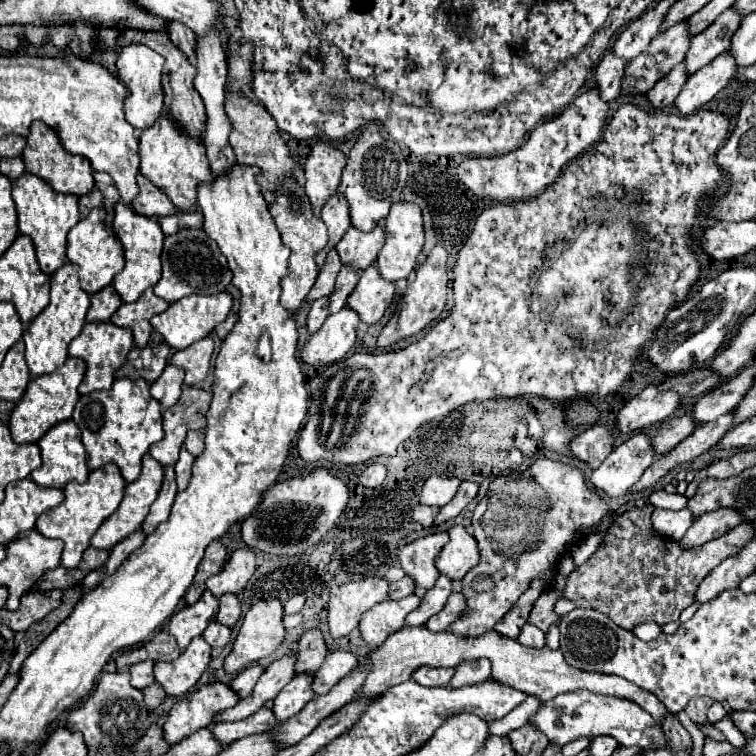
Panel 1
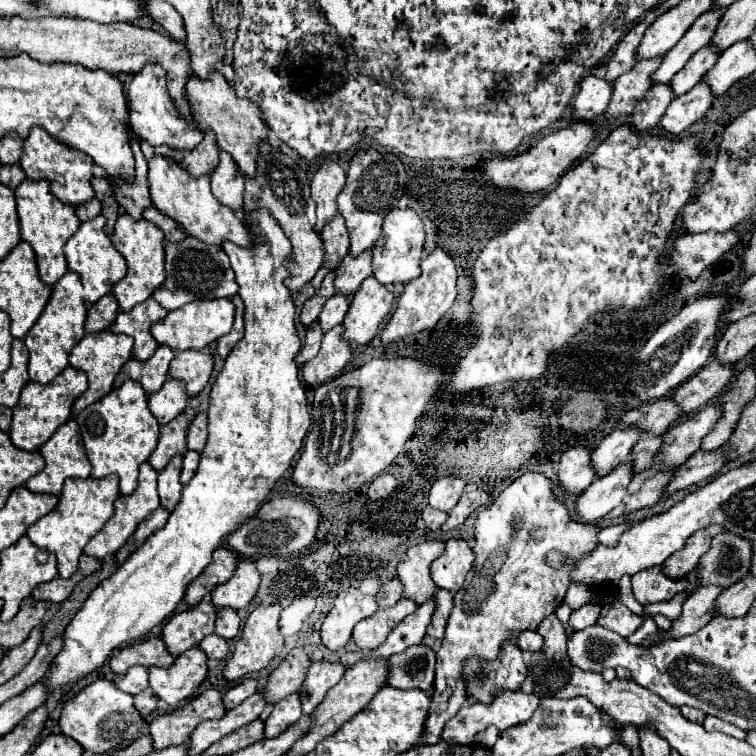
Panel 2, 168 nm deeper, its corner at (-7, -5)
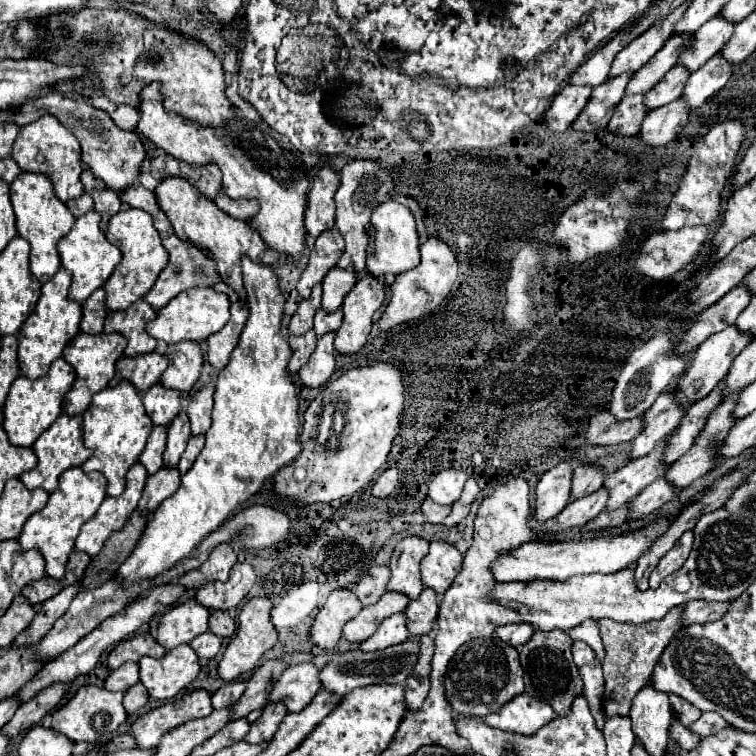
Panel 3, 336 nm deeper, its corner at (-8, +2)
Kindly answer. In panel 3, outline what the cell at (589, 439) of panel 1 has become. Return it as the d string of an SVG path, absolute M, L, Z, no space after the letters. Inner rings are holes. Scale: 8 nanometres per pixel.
M560 461L540 477L540 483L536 487L536 503L534 503L536 519L540 521L552 519L566 507L566 503L570 501L572 473L574 473L572 463Z

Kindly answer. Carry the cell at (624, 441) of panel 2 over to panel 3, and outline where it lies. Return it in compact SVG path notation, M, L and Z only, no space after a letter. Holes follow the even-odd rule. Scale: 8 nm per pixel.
M576 465L570 499L578 499L594 493L596 489L602 487L604 477L606 477L606 471L602 471L602 465Z

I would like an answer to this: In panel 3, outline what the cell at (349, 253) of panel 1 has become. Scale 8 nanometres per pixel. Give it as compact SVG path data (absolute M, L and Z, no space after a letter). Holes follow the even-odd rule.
M332 267L328 271L328 275L324 277L322 281L322 287L324 287L324 295L322 295L322 307L326 311L334 311L342 305L344 297L350 293L350 289L356 285L358 277L356 277L356 271L354 267Z

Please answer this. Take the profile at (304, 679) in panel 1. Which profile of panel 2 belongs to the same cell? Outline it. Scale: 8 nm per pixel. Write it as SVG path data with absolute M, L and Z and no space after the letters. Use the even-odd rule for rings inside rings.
M291 694L273 706L271 716L265 720L265 738L279 736L289 728L289 724L295 724L299 718L301 718L301 700L297 694Z

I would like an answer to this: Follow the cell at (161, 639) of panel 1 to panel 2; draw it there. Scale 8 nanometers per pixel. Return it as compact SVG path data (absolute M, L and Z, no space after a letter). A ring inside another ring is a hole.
M149 638L143 642L135 642L131 646L121 648L115 656L111 656L111 670L119 676L123 676L131 666L141 664L141 666L161 666L161 668L169 668L173 664L173 656L167 652L165 644L161 638Z

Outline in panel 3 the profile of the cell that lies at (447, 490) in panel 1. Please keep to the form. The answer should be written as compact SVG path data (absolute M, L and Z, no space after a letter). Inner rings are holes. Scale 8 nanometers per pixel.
M456 469L440 471L428 485L428 497L440 505L452 505L460 497L466 479L468 477L464 471Z

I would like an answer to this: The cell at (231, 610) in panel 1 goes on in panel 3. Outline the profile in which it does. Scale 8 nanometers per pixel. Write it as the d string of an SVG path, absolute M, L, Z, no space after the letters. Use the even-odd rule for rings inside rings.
M212 611L210 613L210 631L218 637L232 637L236 623L230 611Z

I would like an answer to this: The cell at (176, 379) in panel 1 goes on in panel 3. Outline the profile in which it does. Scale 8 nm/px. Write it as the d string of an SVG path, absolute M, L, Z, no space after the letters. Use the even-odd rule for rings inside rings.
M156 383L152 385L144 397L144 407L146 407L146 413L150 415L150 419L156 423L156 425L168 425L180 411L182 407L182 397L176 389L166 389L164 385Z

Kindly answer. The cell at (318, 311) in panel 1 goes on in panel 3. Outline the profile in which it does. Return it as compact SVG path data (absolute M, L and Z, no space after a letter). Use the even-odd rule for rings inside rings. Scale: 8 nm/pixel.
M310 329L308 333L304 335L298 335L298 337L288 337L288 343L292 347L292 357L290 357L290 363L288 363L288 369L290 373L294 375L306 361L308 357L314 353L314 345L316 345L316 333L314 329Z

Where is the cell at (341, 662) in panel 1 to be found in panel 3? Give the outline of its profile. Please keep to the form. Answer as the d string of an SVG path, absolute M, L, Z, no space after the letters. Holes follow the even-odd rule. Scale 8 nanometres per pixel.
M300 663L288 667L276 681L270 701L286 703L290 713L302 711L322 689L322 683L318 681L318 669L322 667L314 663Z

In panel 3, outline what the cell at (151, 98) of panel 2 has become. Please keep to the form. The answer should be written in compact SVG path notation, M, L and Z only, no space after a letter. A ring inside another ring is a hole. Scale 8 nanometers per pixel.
M150 83L140 93L140 121L138 131L150 139L156 147L164 149L168 155L182 159L190 165L206 165L216 163L224 175L222 185L228 197L232 199L248 199L258 201L260 211L248 221L264 239L264 243L294 259L300 261L306 249L306 227L304 227L304 213L308 207L308 191L312 179L308 169L302 161L302 155L286 137L278 131L270 129L266 121L248 121L248 119L234 119L224 129L202 127L190 119L184 119L176 113L168 113L162 107L162 93L158 83Z

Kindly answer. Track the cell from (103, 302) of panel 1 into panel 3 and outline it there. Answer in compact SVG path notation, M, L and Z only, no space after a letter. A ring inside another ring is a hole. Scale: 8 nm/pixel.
M98 289L82 303L80 329L84 333L102 333L106 315L108 315L108 309L104 305L104 289Z

